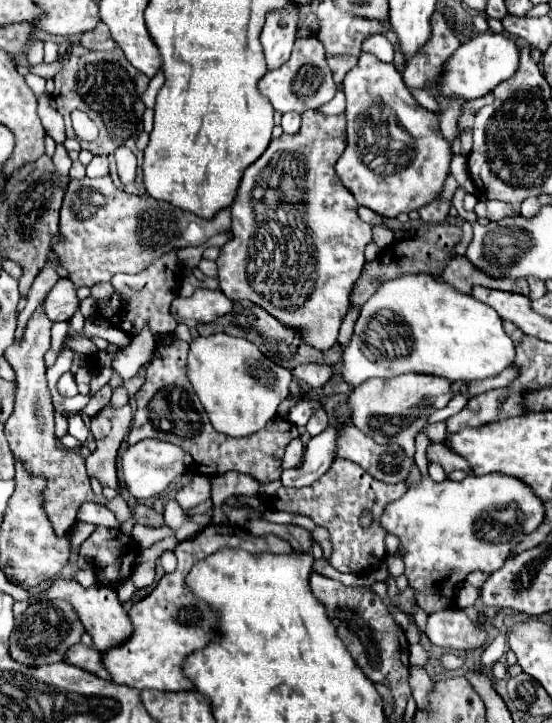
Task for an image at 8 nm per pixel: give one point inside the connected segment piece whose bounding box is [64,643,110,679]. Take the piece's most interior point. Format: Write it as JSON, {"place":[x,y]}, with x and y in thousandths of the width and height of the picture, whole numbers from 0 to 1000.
{"place":[147,907]}

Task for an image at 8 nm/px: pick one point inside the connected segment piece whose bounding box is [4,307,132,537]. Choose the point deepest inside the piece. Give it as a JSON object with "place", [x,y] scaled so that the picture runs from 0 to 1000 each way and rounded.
{"place":[54,595]}

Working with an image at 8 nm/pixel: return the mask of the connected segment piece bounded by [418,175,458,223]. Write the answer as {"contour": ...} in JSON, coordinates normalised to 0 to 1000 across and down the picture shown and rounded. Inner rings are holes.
{"contour":[[[812,242],[804,250],[804,261],[801,261],[797,272],[757,289],[761,303],[772,308],[801,308],[812,300],[812,286],[815,286],[815,278],[819,278],[826,259],[830,259],[826,248],[819,242]]]}

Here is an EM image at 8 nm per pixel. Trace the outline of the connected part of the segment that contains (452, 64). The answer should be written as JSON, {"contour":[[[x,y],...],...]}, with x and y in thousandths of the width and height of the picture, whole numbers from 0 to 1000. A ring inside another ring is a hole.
{"contour":[[[880,43],[880,46],[855,51],[851,57],[837,59],[830,65],[830,71],[822,71],[822,76],[804,87],[801,104],[793,107],[793,112],[786,118],[775,120],[775,126],[790,134],[793,115],[801,115],[801,129],[808,134],[837,134],[844,140],[877,134],[880,129],[888,129],[895,123],[895,118],[902,118],[913,109],[924,109],[935,101],[938,87],[942,87],[942,65],[935,62],[935,57],[920,48]]]}

